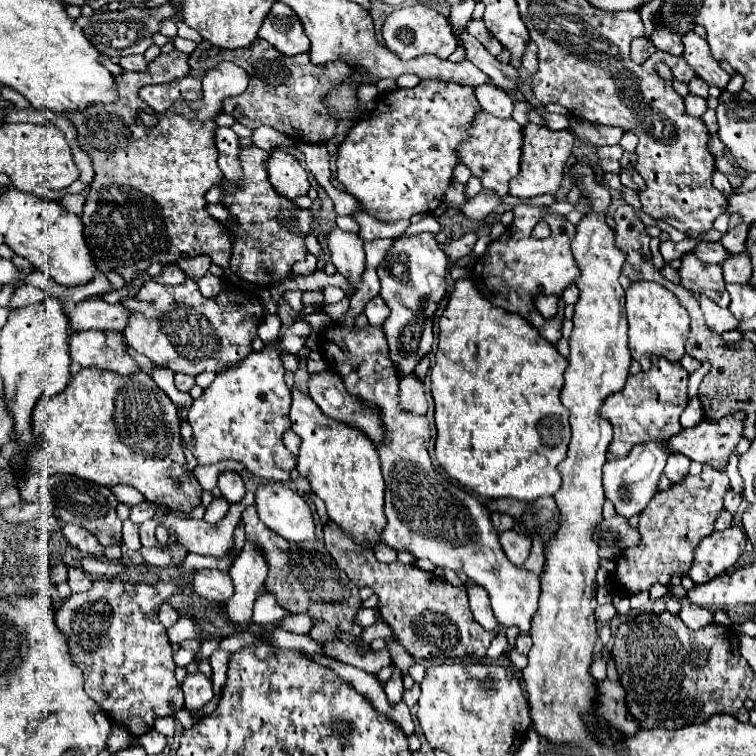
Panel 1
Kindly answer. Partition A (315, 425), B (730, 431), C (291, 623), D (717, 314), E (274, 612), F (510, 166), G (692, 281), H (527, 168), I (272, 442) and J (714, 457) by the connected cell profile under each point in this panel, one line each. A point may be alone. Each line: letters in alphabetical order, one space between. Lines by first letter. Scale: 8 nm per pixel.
A
B J
C
D
E
F
G
H
I

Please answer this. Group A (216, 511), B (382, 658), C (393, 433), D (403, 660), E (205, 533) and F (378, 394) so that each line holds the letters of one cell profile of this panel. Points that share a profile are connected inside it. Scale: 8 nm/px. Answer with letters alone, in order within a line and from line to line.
A
B
C F
D
E

